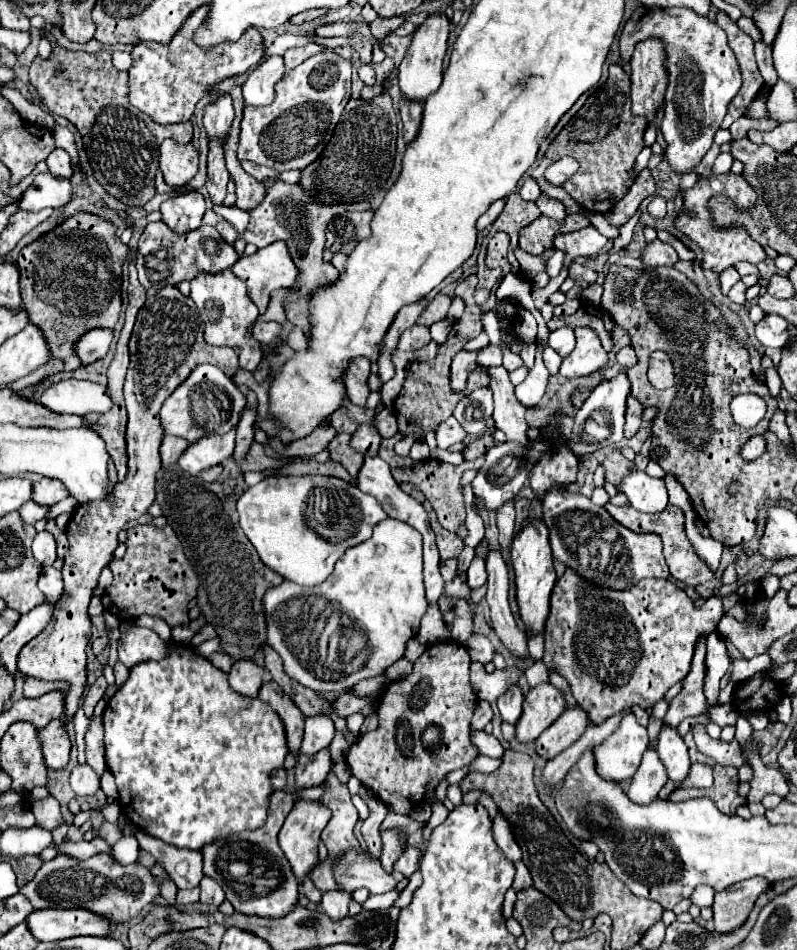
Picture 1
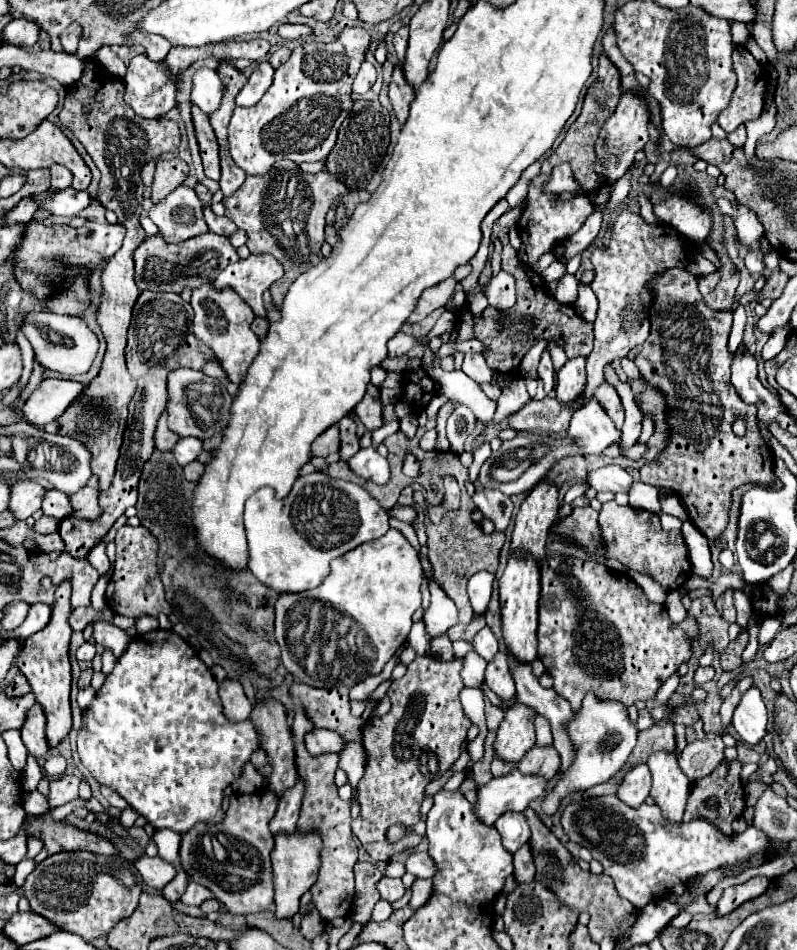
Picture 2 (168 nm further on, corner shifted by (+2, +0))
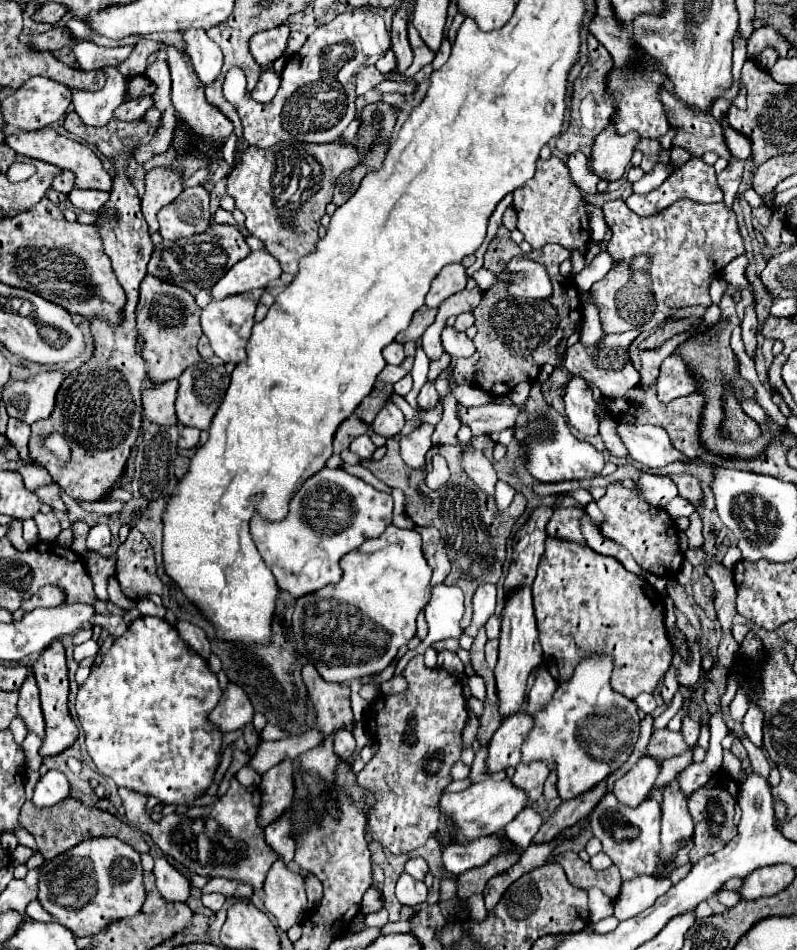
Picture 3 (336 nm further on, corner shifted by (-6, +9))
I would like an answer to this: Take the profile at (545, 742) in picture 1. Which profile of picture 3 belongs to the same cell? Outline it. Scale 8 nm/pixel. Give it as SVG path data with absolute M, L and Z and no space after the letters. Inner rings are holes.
M532 761L530 765L520 763L516 767L512 783L528 793L528 805L532 805L542 795L546 777L548 777L548 765L544 761Z

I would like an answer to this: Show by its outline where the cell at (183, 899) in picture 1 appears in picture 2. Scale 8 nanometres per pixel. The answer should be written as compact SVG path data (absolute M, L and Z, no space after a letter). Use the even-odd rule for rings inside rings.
M188 882L188 888L182 894L180 902L184 902L186 906L200 906L204 900L210 900L210 898L214 898L214 894L208 888L194 884L194 882Z

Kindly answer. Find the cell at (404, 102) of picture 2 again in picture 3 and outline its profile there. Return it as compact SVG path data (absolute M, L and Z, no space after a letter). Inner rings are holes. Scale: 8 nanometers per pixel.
M402 1L394 13L394 23L392 23L392 33L390 33L392 51L394 51L396 61L398 61L396 69L400 73L404 73L404 69L408 69L412 65L412 49L408 45L408 35L406 35L406 25L408 25L406 11L408 11L408 3Z

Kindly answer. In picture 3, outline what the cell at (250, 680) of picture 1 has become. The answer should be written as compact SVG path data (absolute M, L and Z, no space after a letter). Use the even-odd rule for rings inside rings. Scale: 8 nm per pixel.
M230 681L220 703L210 713L210 721L214 721L214 725L218 725L226 733L250 723L252 715L254 715L254 705L250 705L250 697L242 693L240 685Z

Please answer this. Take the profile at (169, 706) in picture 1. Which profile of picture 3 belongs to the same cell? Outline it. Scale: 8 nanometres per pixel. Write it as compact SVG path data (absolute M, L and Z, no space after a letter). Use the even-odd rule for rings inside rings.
M138 617L102 655L102 663L92 667L90 677L78 691L76 713L84 729L88 755L102 775L120 787L156 797L160 803L190 805L206 795L218 769L224 733L210 723L208 715L220 697L222 689L216 673L210 671L206 659L180 639L174 625L158 617Z

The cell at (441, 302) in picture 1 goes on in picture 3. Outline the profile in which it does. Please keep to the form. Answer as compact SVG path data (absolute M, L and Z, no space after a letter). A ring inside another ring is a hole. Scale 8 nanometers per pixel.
M426 305L420 307L420 309L414 313L414 317L412 317L408 329L404 329L402 333L398 333L396 341L402 341L402 343L406 343L406 341L418 341L418 339L424 335L424 331L434 323L436 313L438 313L438 309L430 309L430 307L426 307Z

